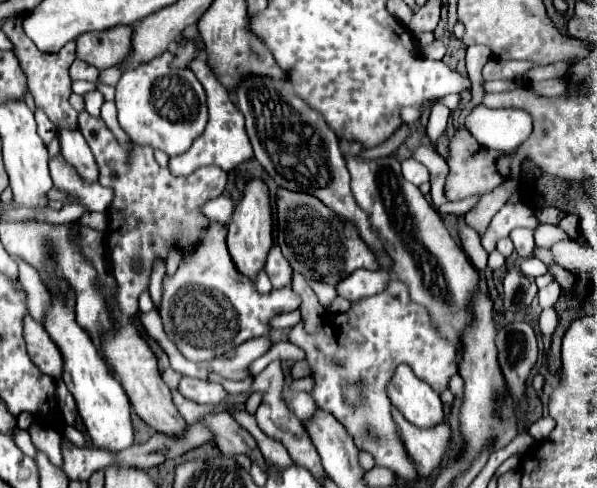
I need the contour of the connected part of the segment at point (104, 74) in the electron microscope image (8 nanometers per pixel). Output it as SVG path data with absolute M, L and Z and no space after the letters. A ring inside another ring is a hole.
M110 67L99 73L98 80L101 83L115 87L121 77L122 72L118 67Z

